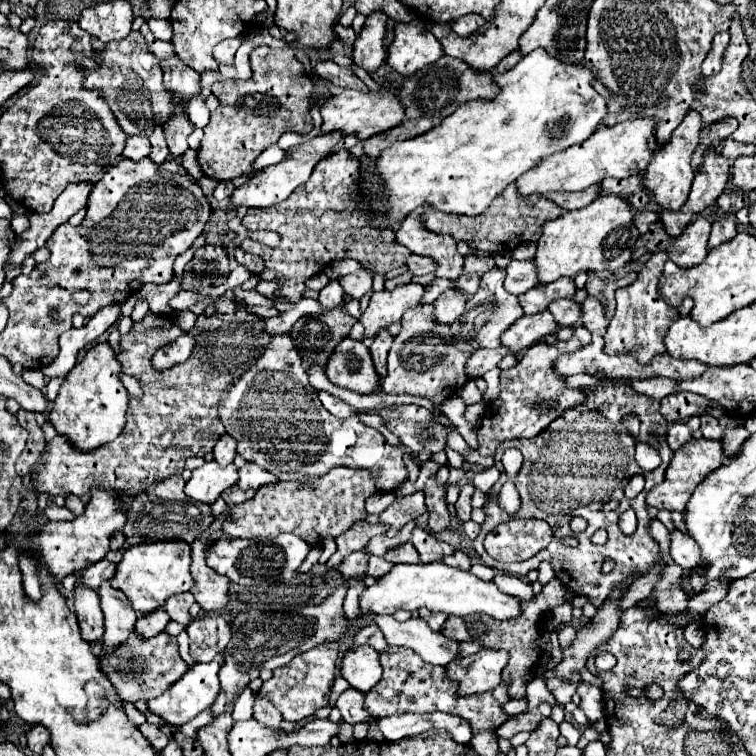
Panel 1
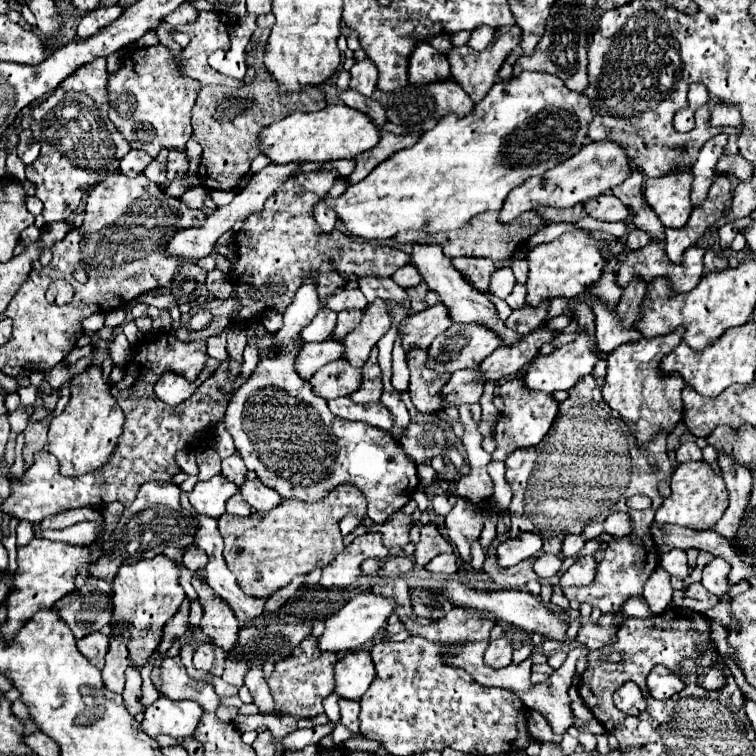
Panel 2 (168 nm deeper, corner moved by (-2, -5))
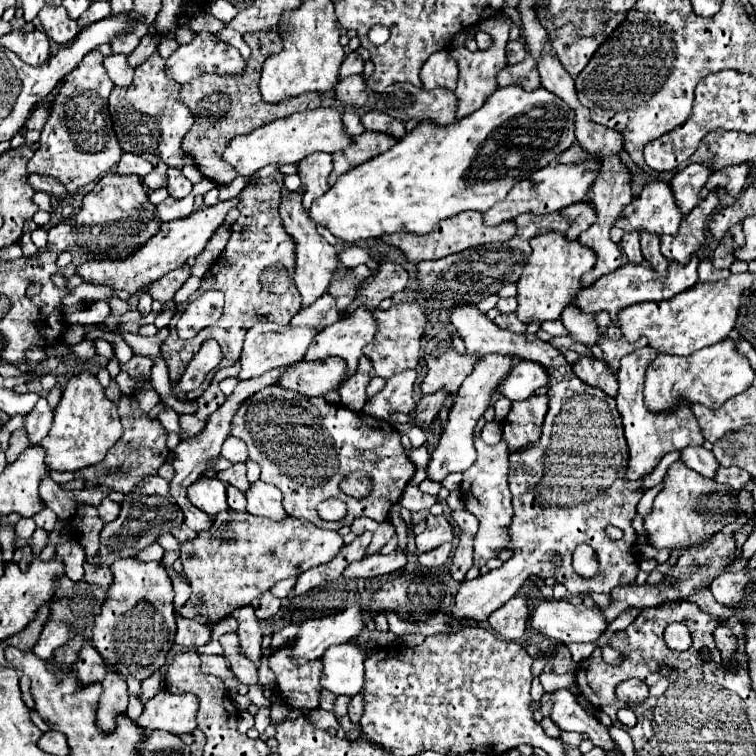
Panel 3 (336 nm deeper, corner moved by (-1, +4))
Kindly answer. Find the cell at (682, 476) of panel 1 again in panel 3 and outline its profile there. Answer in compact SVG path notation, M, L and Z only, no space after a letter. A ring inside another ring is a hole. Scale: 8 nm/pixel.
M675 461L667 469L663 483L665 487L655 497L651 515L645 517L645 529L649 533L649 543L653 547L679 549L699 539L707 539L709 535L721 531L725 525L735 521L735 511L737 511L735 491L719 493L719 487L715 485L715 481L699 475L697 471L687 469L683 461Z

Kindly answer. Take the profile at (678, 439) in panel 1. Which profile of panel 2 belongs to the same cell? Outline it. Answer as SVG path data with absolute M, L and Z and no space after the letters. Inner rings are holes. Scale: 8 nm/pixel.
M684 442L680 448L678 448L678 452L676 452L676 458L678 458L678 464L684 464L684 462L688 462L688 460L702 460L702 452L700 452L700 448L694 444L694 442Z

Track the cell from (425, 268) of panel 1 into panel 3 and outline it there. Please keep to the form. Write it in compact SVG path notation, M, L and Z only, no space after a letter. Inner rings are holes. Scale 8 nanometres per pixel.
M391 261L381 263L375 281L369 283L367 287L361 287L361 291L357 293L357 299L353 301L349 311L355 311L361 305L375 309L383 299L393 297L397 291L403 291L407 287L407 283L409 283L409 273L401 265L391 263Z

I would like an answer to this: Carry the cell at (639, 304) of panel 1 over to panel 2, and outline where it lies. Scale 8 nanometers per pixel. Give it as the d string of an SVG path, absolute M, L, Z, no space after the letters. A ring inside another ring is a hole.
M682 328L678 332L670 332L668 336L658 336L652 340L642 340L636 344L624 344L616 348L616 352L608 354L608 374L604 378L602 396L612 410L618 410L628 430L636 438L640 446L650 442L658 432L672 432L682 422L682 390L684 380L680 376L662 376L658 364L664 356L674 352L674 348L682 342Z

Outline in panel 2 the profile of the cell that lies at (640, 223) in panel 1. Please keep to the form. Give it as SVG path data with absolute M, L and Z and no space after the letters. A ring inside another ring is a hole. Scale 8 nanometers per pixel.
M632 230L630 234L628 234L628 240L626 240L626 248L628 250L638 250L638 248L642 248L642 246L646 246L650 242L650 236L646 234L646 232L642 232L642 230Z

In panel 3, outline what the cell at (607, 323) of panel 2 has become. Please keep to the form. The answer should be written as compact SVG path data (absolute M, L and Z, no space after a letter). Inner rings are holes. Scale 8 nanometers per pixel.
M603 335L603 337L599 337L599 341L597 341L597 345L601 347L601 351L603 351L603 361L609 365L609 369L615 373L617 369L619 369L619 359L623 357L623 355L629 355L629 353L633 353L635 349L639 349L639 347L645 347L647 345L647 339L637 339L635 343L629 343L627 339L613 339L613 337L609 337L609 335Z

